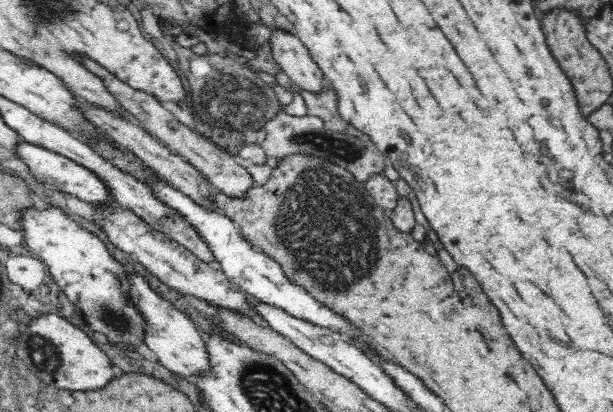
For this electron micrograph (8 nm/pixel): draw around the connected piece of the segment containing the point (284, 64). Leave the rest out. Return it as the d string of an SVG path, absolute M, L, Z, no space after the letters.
M285 30L272 31L268 41L272 57L291 82L313 93L320 93L327 87L322 70L304 43L296 35Z

